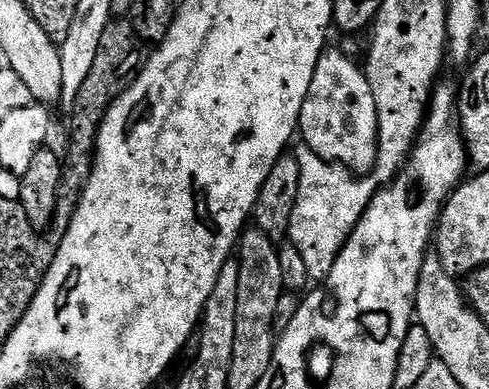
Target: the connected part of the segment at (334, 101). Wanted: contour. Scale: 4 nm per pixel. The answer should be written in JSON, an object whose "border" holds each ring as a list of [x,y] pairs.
{"border":[[[324,49],[323,55],[317,60],[307,99],[301,108],[298,133],[301,138],[303,134],[302,145],[317,152],[317,156],[321,156],[326,162],[334,162],[335,165],[343,166],[352,172],[370,172],[375,169],[375,157],[379,151],[379,121],[375,97],[364,67],[360,63],[358,66],[349,55],[331,49]]]}

